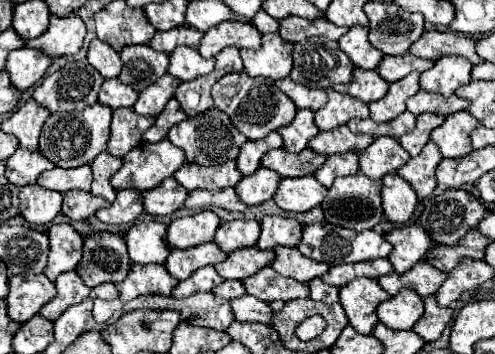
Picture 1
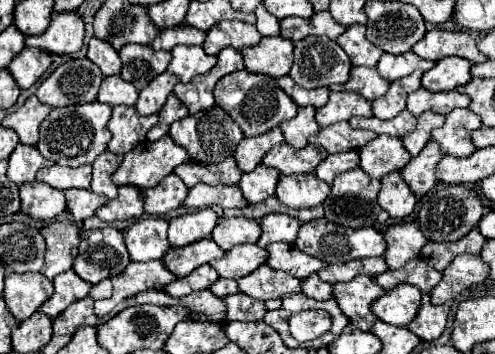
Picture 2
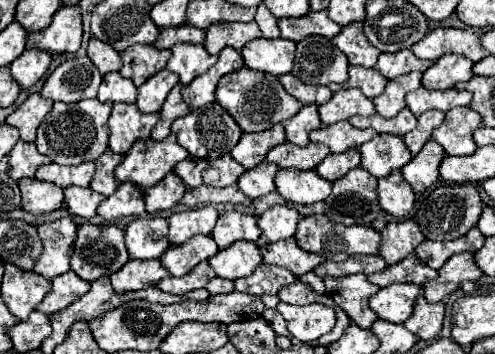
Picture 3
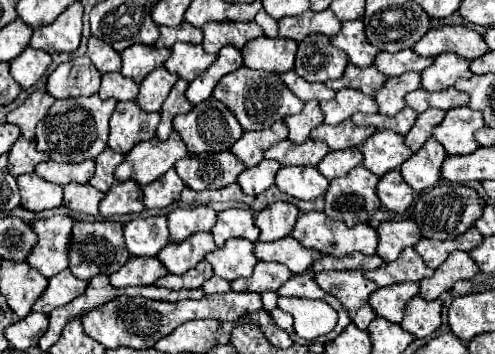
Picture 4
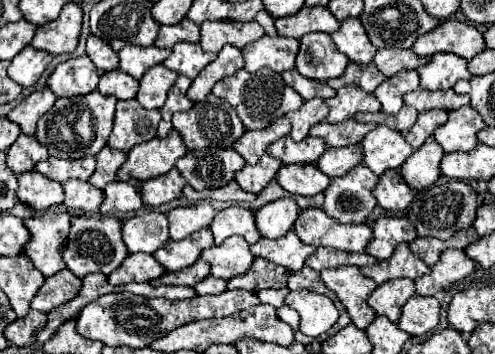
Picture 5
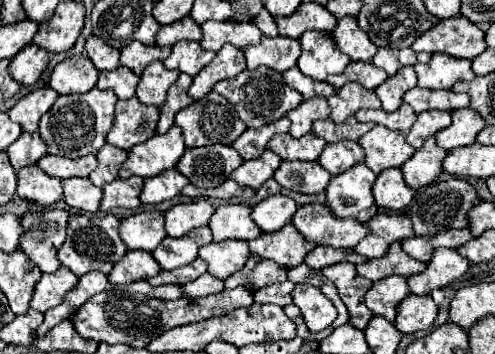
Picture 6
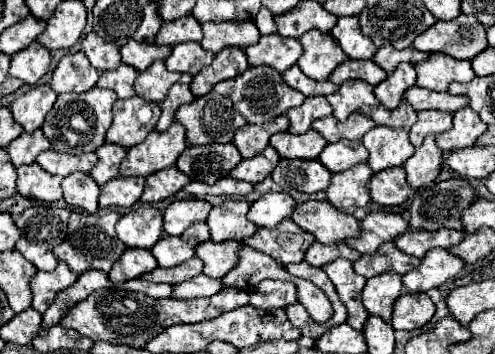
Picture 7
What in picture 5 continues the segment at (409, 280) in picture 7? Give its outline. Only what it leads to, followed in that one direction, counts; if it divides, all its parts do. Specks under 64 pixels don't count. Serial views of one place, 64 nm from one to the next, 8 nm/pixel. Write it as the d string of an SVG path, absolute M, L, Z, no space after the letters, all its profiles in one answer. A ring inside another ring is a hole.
M448 248L440 254L438 262L430 268L430 272L414 282L416 294L434 296L438 290L444 290L450 284L466 278L474 270L474 266L476 264L468 256L464 256L462 250Z

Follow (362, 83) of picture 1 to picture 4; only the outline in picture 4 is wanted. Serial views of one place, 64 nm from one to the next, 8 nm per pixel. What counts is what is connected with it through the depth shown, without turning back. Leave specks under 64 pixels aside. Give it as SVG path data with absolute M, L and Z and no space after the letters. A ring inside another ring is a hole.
M348 64L344 76L338 78L338 80L330 80L326 86L332 88L332 90L354 88L354 90L360 90L360 92L364 92L364 94L374 96L374 92L380 90L384 82L386 82L386 76L380 74L374 64L370 64L370 66Z

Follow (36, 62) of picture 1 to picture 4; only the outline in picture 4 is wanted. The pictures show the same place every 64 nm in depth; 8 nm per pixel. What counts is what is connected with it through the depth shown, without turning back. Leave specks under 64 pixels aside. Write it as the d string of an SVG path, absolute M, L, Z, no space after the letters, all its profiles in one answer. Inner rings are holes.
M28 46L18 58L10 62L10 74L22 88L30 88L48 70L50 64L52 58L48 52Z

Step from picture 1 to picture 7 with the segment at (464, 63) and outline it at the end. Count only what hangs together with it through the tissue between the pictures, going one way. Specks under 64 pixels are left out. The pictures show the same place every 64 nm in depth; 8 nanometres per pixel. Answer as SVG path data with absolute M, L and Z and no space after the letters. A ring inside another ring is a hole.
M432 52L426 60L416 64L416 86L428 90L448 90L450 82L468 82L474 78L470 60L456 60L446 54Z

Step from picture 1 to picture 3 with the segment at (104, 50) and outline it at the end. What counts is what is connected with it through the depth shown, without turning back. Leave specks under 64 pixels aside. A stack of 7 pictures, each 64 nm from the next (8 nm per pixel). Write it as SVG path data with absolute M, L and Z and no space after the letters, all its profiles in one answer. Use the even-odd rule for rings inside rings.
M90 38L88 44L88 58L96 64L96 68L106 74L106 72L116 72L122 68L122 60L120 54L116 50L112 50L106 42L98 40L98 38Z

